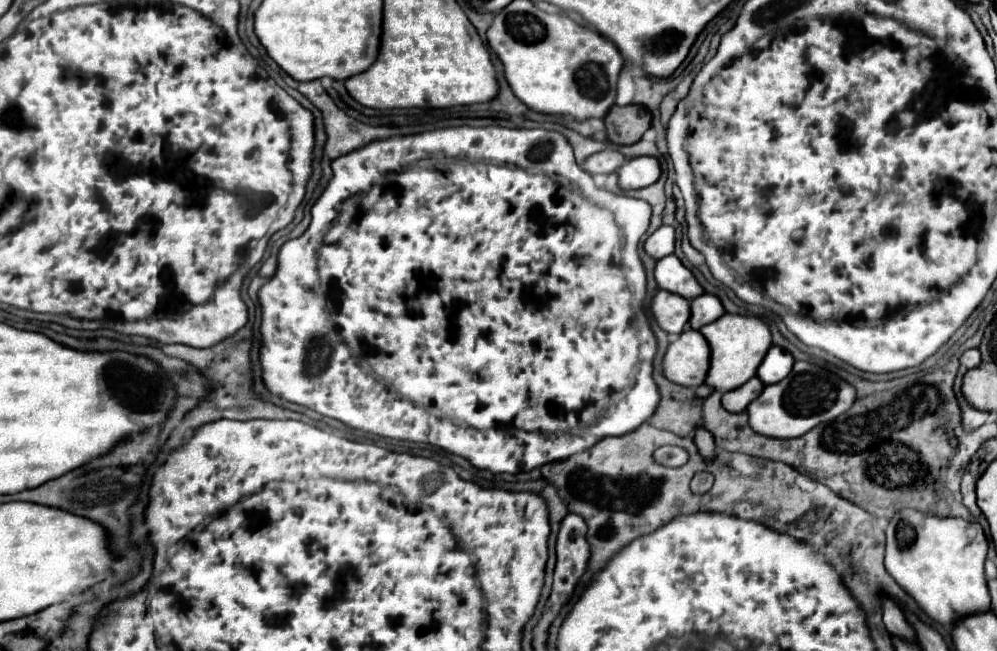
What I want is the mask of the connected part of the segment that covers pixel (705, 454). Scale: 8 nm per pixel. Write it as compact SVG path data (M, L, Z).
M697 429L695 431L695 445L697 445L697 449L699 449L699 455L707 461L707 463L711 463L713 461L713 457L715 457L715 439L713 439L713 435L709 433L709 431L705 431L705 429Z

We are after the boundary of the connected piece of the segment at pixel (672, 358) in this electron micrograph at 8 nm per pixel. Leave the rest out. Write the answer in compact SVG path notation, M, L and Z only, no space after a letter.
M687 329L675 339L663 359L665 377L677 385L699 387L711 365L711 349L701 331Z

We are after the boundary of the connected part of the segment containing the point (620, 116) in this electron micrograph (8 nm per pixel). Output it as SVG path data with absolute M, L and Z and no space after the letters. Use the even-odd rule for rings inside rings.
M613 105L605 115L605 127L609 141L617 145L637 143L651 127L651 113L643 105Z

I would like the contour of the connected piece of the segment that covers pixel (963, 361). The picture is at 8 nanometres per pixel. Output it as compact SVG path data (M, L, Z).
M967 349L961 359L959 359L959 371L957 371L957 383L961 381L961 377L965 375L967 369L973 369L981 363L981 355L979 355L979 349Z

